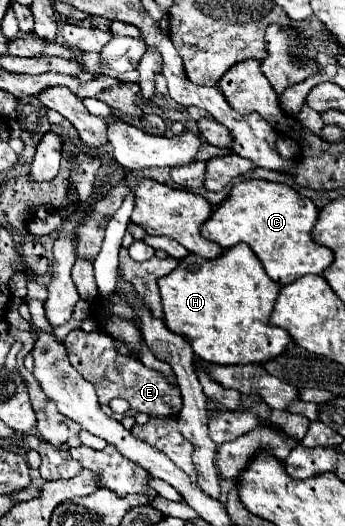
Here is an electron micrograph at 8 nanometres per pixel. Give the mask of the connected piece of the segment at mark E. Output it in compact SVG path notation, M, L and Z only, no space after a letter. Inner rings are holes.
M74 329L66 337L64 345L66 345L72 367L76 367L76 371L80 371L80 375L96 387L100 407L108 417L116 417L118 421L122 419L122 415L114 415L112 409L108 407L108 403L114 397L122 397L130 403L130 411L128 411L130 415L148 413L150 417L178 417L182 409L180 389L174 387L172 381L168 381L160 371L144 367L138 359L120 355L116 347L112 347L110 335L102 331L86 333L82 329Z

